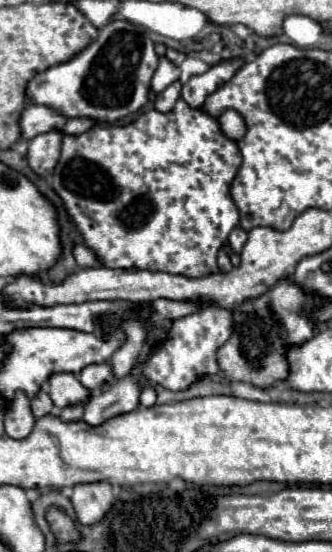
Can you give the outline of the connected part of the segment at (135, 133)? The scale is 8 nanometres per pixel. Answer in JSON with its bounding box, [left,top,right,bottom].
[50,98,242,278]

